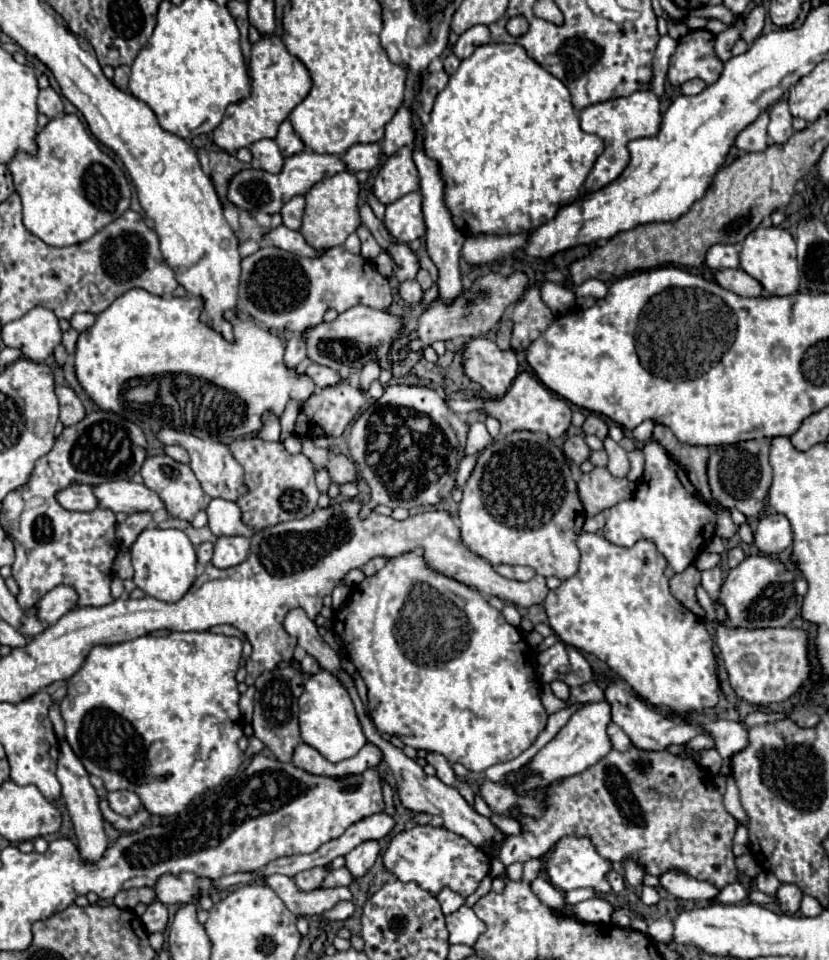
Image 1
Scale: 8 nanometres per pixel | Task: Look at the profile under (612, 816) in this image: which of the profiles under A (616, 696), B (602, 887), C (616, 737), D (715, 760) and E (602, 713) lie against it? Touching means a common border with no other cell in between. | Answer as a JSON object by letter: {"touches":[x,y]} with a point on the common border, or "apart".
{"A":{"touches":[647,749]},"B":{"touches":[590,843]},"C":{"touches":[622,751]},"D":{"touches":[703,767]},"E":{"touches":[581,771]}}

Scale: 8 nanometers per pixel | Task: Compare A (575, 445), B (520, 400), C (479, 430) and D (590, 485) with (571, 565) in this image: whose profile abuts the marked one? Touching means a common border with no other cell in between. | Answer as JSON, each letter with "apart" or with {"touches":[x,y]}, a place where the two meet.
{"A":{"touches":[565,454]},"B":{"touches":[530,431]},"C":{"touches":[485,447]},"D":{"touches":[580,498]}}

